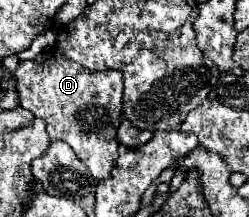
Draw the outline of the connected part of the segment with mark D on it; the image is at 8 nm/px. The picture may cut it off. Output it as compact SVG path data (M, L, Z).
M56 48L38 58L20 62L16 74L20 106L46 122L50 140L64 140L86 164L96 180L108 178L116 158L116 130L122 122L122 74L120 70L92 72L76 62L68 62Z

